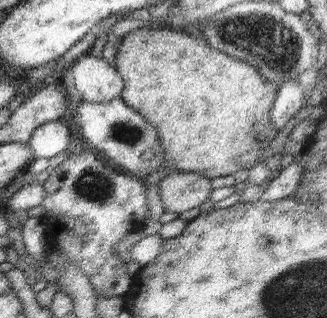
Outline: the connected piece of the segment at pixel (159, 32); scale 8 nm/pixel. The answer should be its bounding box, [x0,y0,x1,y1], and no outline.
[113,27,279,178]

